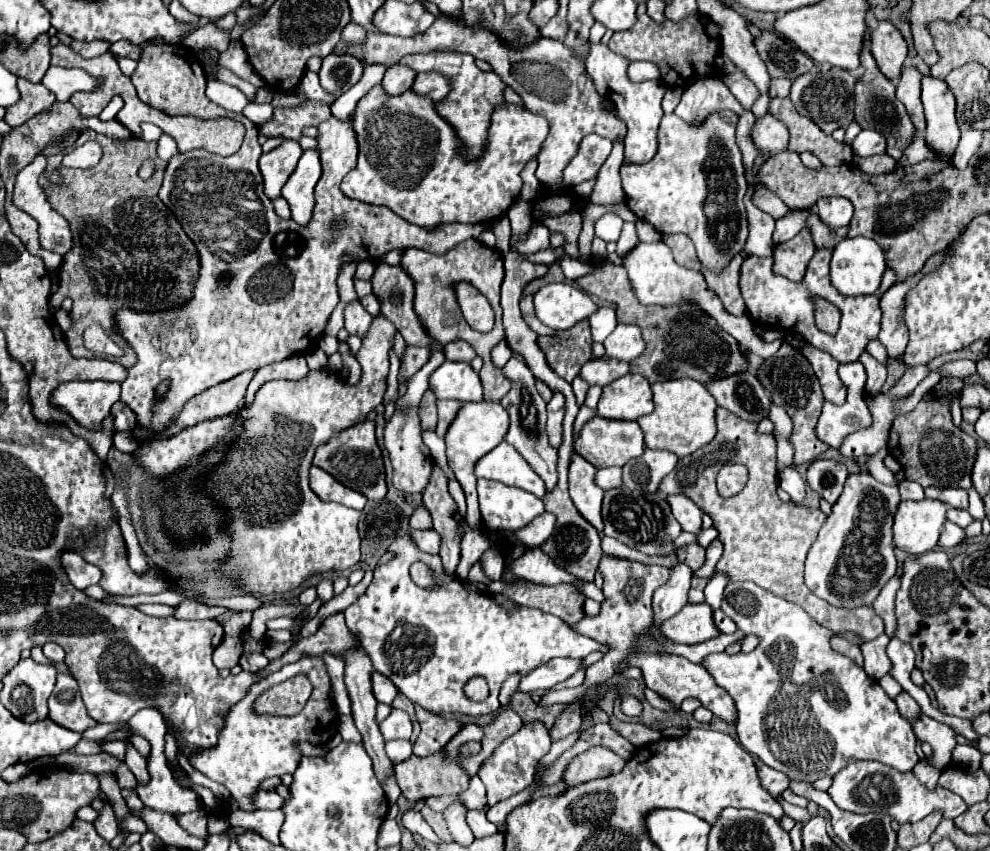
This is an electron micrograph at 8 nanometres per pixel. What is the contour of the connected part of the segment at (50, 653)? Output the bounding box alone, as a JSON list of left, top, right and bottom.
[42,643,66,663]

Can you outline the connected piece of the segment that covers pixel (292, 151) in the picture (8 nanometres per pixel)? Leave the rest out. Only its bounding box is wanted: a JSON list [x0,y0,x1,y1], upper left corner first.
[260,141,302,199]

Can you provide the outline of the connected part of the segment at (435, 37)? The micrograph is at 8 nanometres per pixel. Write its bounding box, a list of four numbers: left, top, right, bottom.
[344,15,626,215]

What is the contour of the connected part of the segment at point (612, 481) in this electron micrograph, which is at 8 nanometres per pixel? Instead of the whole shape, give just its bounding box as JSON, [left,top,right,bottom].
[596,467,622,491]

